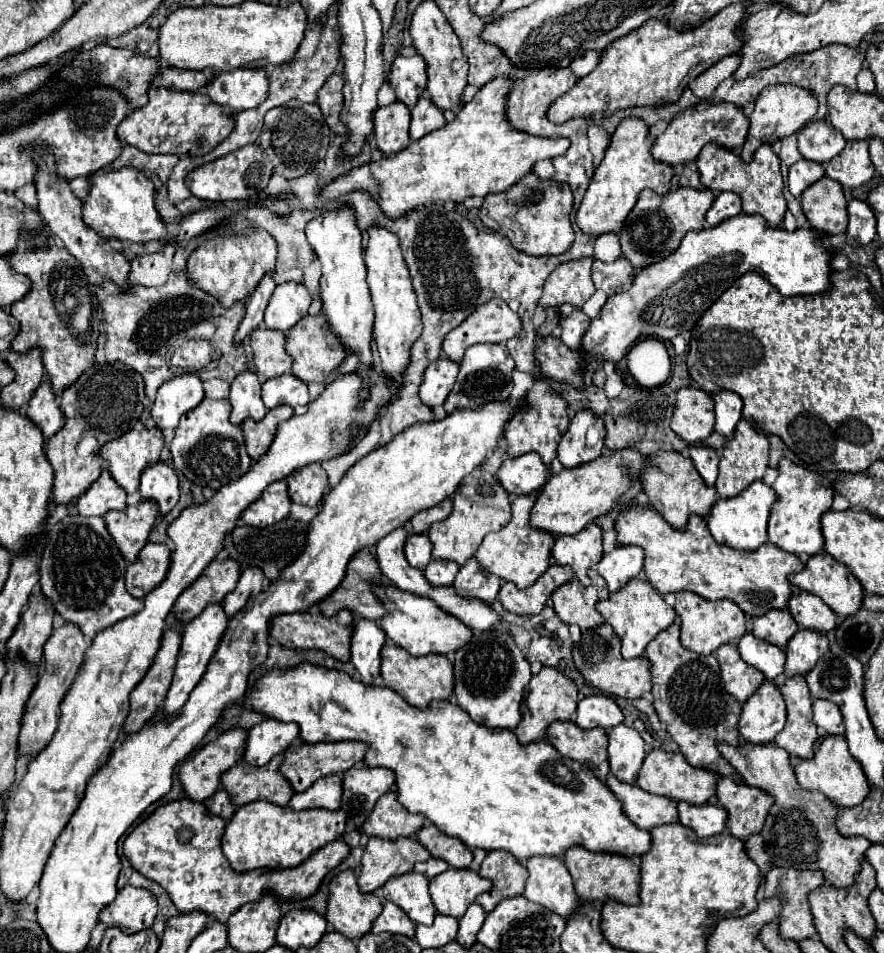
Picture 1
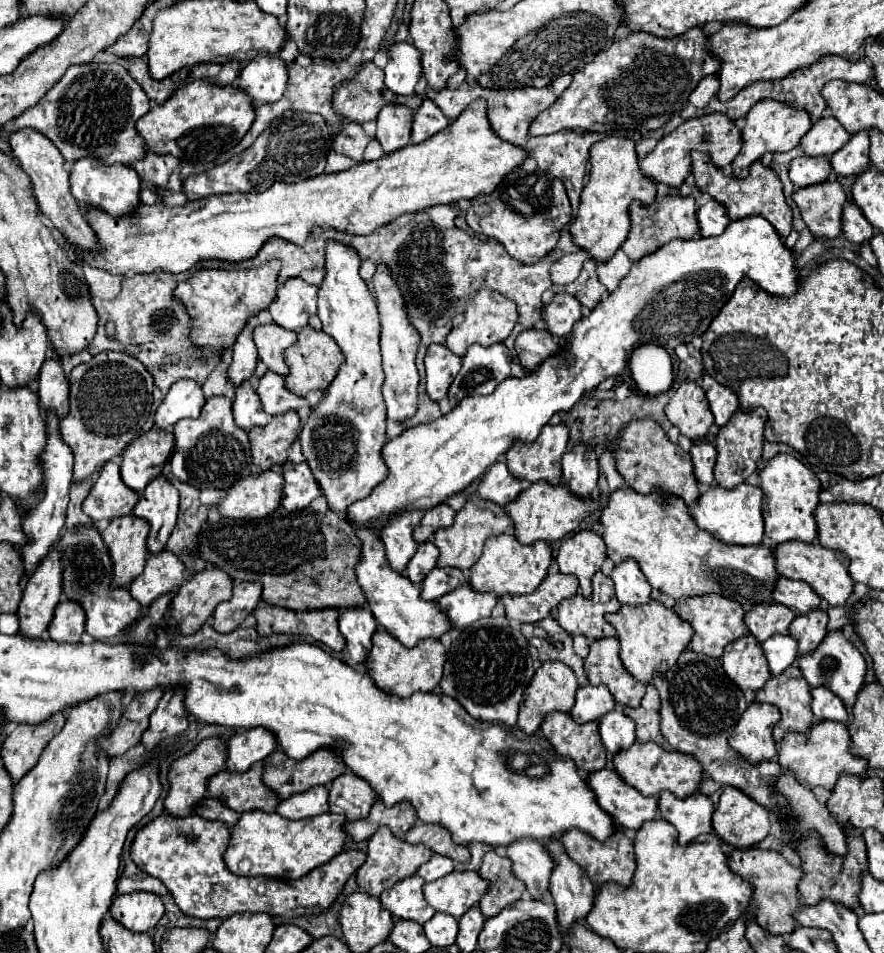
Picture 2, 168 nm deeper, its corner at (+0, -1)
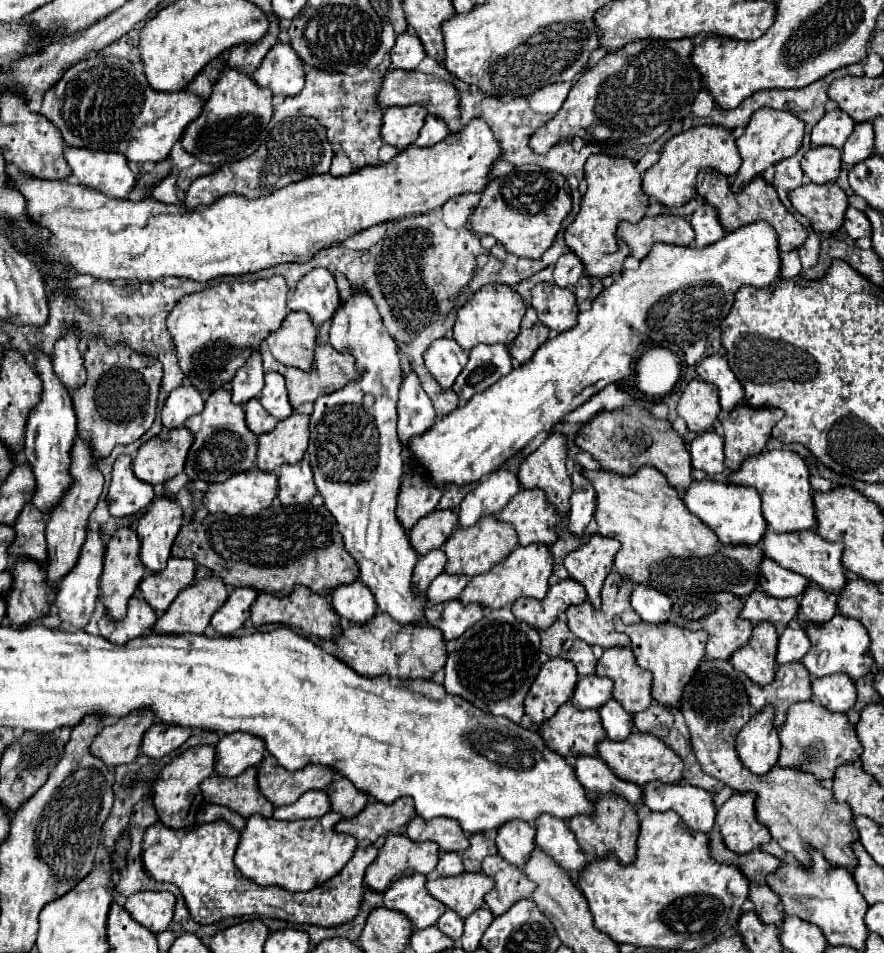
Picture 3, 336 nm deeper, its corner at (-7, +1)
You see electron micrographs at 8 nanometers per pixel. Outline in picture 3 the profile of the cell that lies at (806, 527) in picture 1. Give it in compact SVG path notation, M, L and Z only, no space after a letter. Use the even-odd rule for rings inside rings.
M762 451L754 457L748 457L738 471L732 471L726 477L732 485L754 487L762 497L762 515L768 523L768 529L774 533L814 529L814 503L812 487L808 483L808 467L804 459L794 451Z

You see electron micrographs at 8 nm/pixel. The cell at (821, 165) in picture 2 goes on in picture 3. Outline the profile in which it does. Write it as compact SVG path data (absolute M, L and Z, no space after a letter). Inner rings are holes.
M814 147L804 155L802 171L814 183L828 183L834 181L842 169L840 149L836 147Z

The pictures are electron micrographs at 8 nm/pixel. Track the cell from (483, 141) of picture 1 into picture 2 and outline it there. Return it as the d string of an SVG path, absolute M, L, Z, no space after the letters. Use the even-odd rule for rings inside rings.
M485 99L471 101L461 115L445 129L425 139L417 145L407 145L395 153L383 155L377 161L363 161L347 171L305 179L301 183L273 183L265 193L257 195L213 195L199 201L189 201L183 207L169 207L165 203L157 203L153 207L141 205L133 215L125 215L115 219L89 207L89 223L99 237L101 249L95 253L79 253L91 267L101 267L109 273L151 273L155 269L181 273L193 267L201 259L225 259L225 261L243 261L253 257L261 245L269 237L281 237L303 245L311 227L335 227L339 231L347 231L353 235L369 235L379 227L389 225L403 213L417 213L431 205L439 203L457 203L461 199L475 199L477 195L493 193L495 187L509 175L515 167L519 167L529 157L527 149L517 147L513 143L505 143L495 135L487 119L487 103Z

